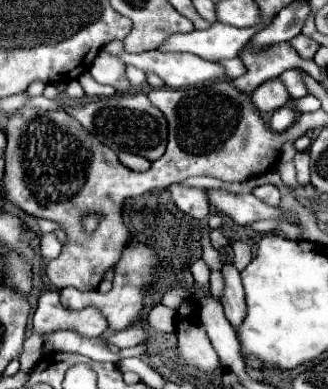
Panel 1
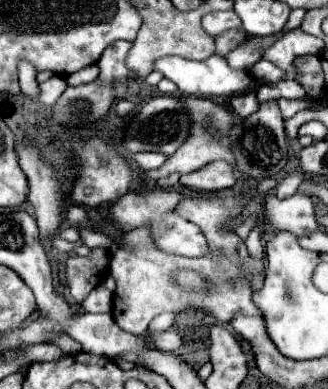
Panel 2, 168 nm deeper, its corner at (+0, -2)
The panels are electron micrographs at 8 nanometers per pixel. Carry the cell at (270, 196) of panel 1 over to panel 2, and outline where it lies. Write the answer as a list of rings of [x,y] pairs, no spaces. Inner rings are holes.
[[[295,171],[295,173],[289,173],[277,187],[275,187],[275,197],[277,199],[285,199],[285,197],[291,197],[295,191],[297,191],[297,187],[303,183],[303,173],[301,171]]]

